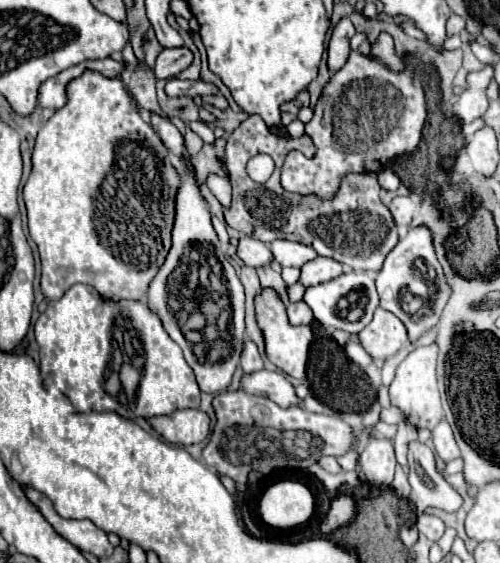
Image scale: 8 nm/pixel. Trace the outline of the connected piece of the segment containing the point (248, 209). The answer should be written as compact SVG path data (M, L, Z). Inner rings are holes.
M248 116L226 142L226 168L232 182L232 208L226 210L226 224L238 232L244 232L262 242L286 238L312 246L318 256L332 258L352 270L374 270L382 268L388 252L398 244L398 228L390 210L380 200L380 184L376 172L346 174L338 186L338 194L332 200L314 196L290 194L280 184L280 168L284 162L284 148L296 148L306 156L314 156L316 146L308 134L302 138L284 138L268 132L268 126L260 116ZM256 154L268 154L276 162L276 170L268 182L256 184L246 174L246 162Z

